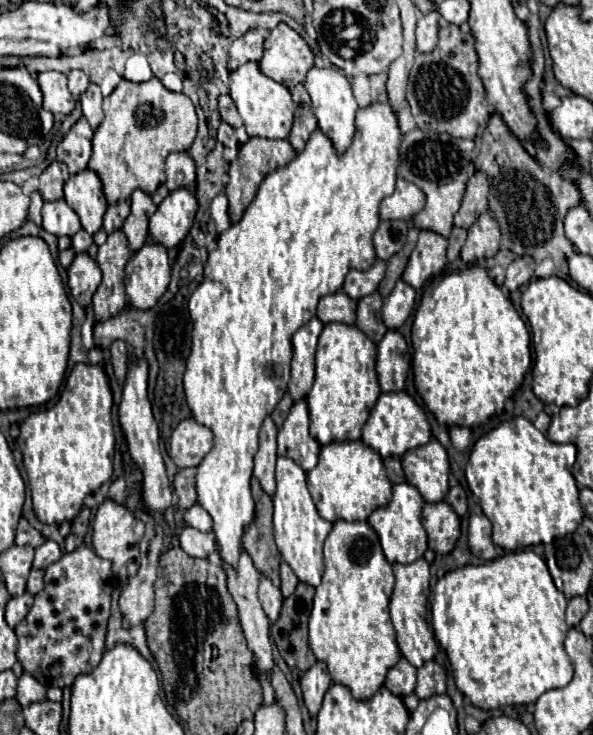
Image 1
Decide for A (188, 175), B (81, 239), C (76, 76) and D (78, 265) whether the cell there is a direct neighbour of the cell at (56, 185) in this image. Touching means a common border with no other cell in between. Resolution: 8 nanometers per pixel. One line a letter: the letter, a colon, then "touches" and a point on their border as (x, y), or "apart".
A: apart
B: apart
C: apart
D: apart

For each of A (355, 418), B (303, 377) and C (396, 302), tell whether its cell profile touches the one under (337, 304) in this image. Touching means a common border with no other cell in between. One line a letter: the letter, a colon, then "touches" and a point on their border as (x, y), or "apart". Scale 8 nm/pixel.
A: touches (340, 322)
B: touches (320, 320)
C: apart

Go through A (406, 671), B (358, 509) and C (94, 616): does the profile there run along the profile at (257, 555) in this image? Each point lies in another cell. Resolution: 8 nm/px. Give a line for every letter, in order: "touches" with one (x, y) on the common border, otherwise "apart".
A: apart
B: apart
C: apart

